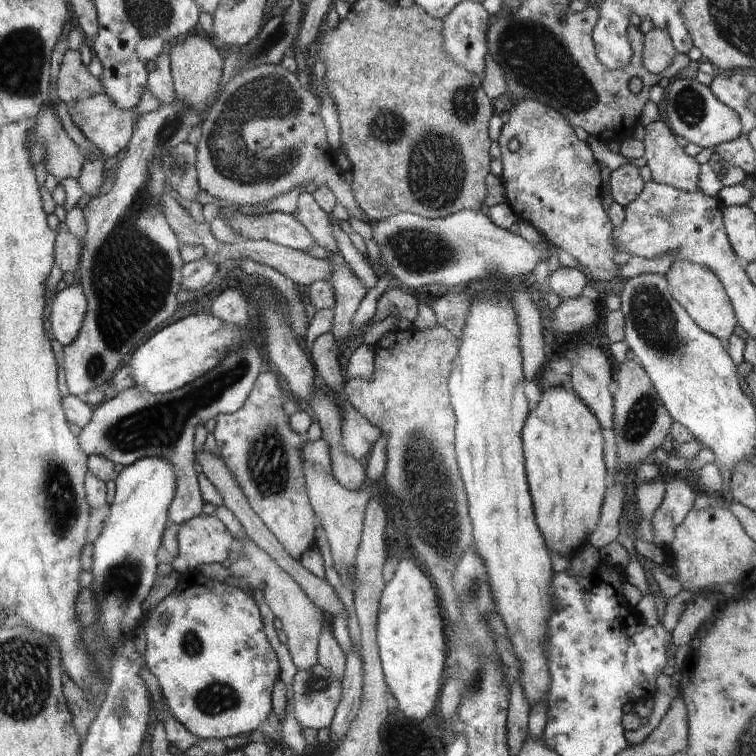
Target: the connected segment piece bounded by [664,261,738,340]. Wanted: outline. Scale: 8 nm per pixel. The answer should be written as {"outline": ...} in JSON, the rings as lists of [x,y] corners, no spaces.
{"outline":[[[674,261],[664,276],[667,278],[668,288],[674,300],[678,301],[678,304],[688,312],[702,330],[720,340],[726,340],[732,336],[734,328],[738,325],[733,304],[722,283],[709,268],[688,261]]]}

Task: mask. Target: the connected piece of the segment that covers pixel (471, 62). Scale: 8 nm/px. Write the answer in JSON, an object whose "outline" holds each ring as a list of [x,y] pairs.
{"outline":[[[464,1],[457,4],[443,20],[443,47],[445,51],[462,68],[469,70],[481,80],[485,76],[485,58],[488,56],[486,42],[487,29],[489,28],[489,18],[491,16],[482,6],[482,3]]]}

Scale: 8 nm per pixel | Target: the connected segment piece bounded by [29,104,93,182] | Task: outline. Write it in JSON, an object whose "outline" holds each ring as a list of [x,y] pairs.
{"outline":[[[50,104],[40,109],[36,118],[36,128],[31,132],[29,138],[29,149],[33,163],[36,165],[42,160],[46,160],[46,168],[49,174],[54,175],[59,182],[63,178],[77,179],[81,175],[82,167],[86,164],[86,161],[90,161],[93,156],[88,155],[68,137]]]}

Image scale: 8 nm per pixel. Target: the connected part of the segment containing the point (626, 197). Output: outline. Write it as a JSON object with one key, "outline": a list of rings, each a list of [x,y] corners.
{"outline":[[[630,162],[613,171],[608,182],[612,199],[624,209],[641,196],[645,186],[640,168]]]}

